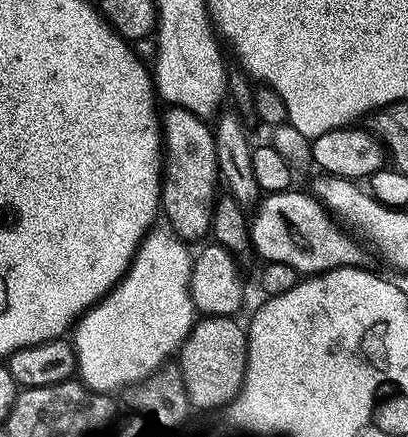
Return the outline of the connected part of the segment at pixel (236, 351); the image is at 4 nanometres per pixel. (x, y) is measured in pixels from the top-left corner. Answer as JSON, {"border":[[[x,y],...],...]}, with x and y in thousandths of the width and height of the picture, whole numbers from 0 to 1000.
{"border":[[[498,723],[480,730],[478,739],[468,744],[468,760],[441,787],[434,831],[441,842],[453,847],[458,908],[471,936],[529,934],[529,938],[544,938],[583,902],[605,844],[605,762],[598,744],[593,739],[586,744],[581,735],[583,730],[564,723]]]}

